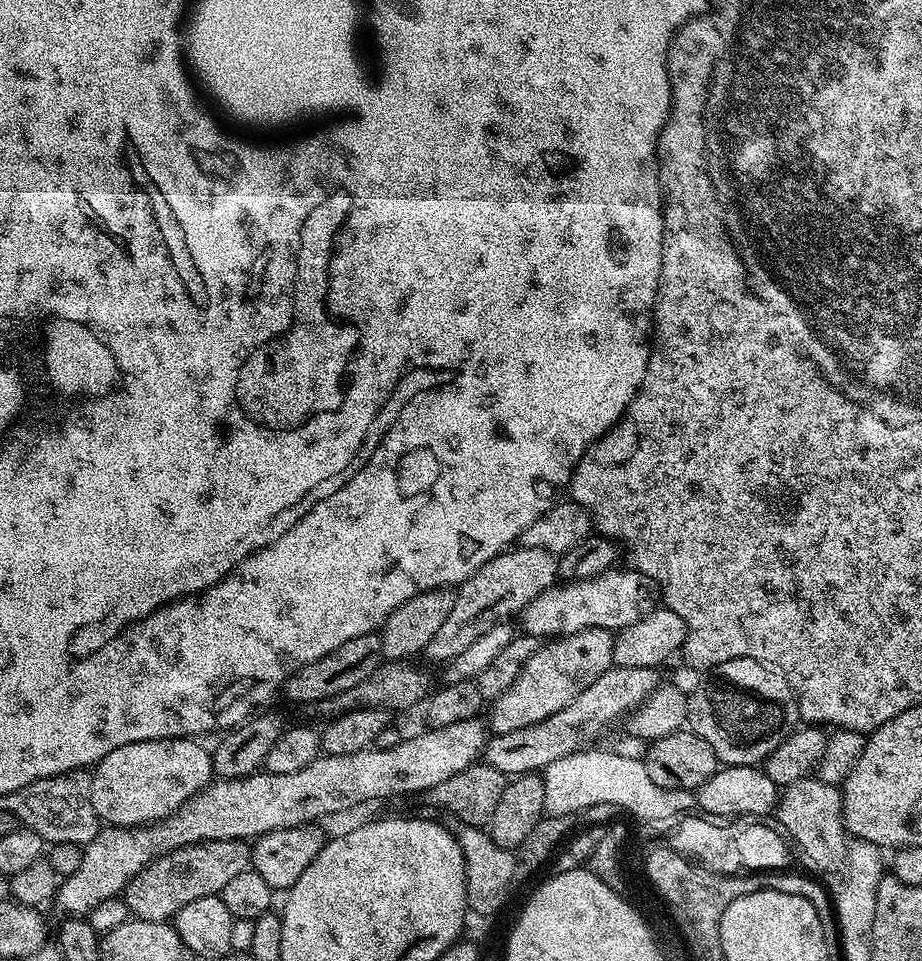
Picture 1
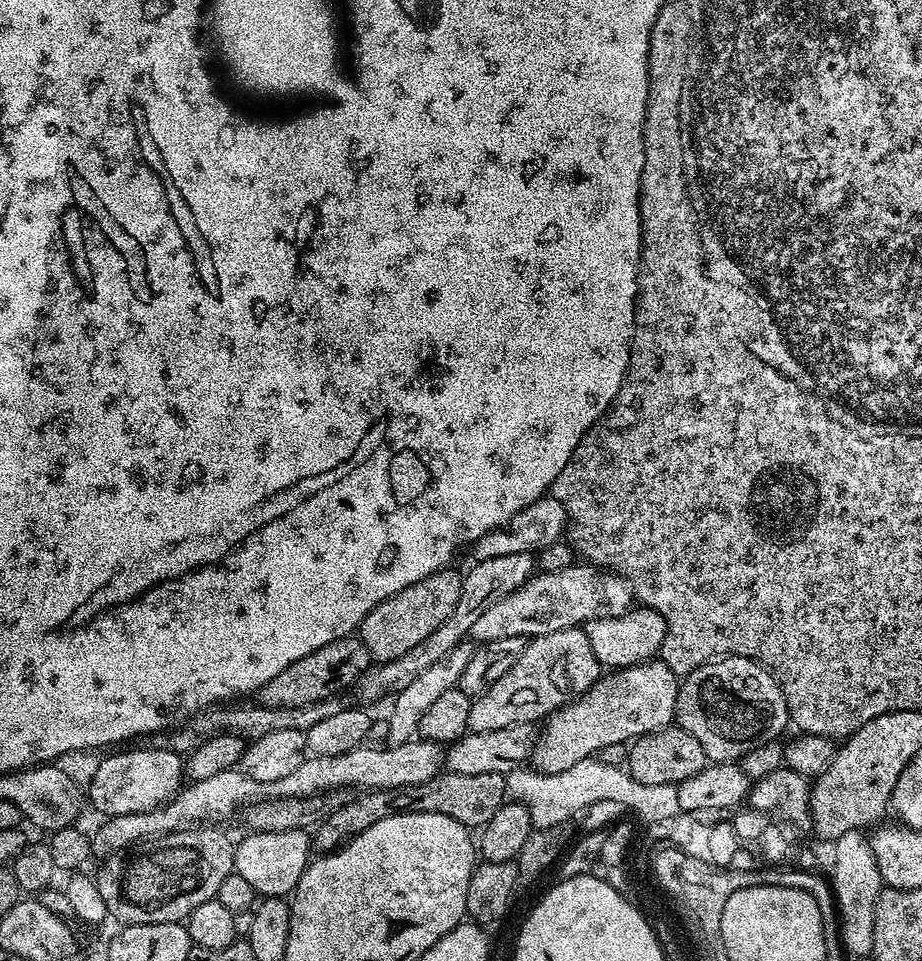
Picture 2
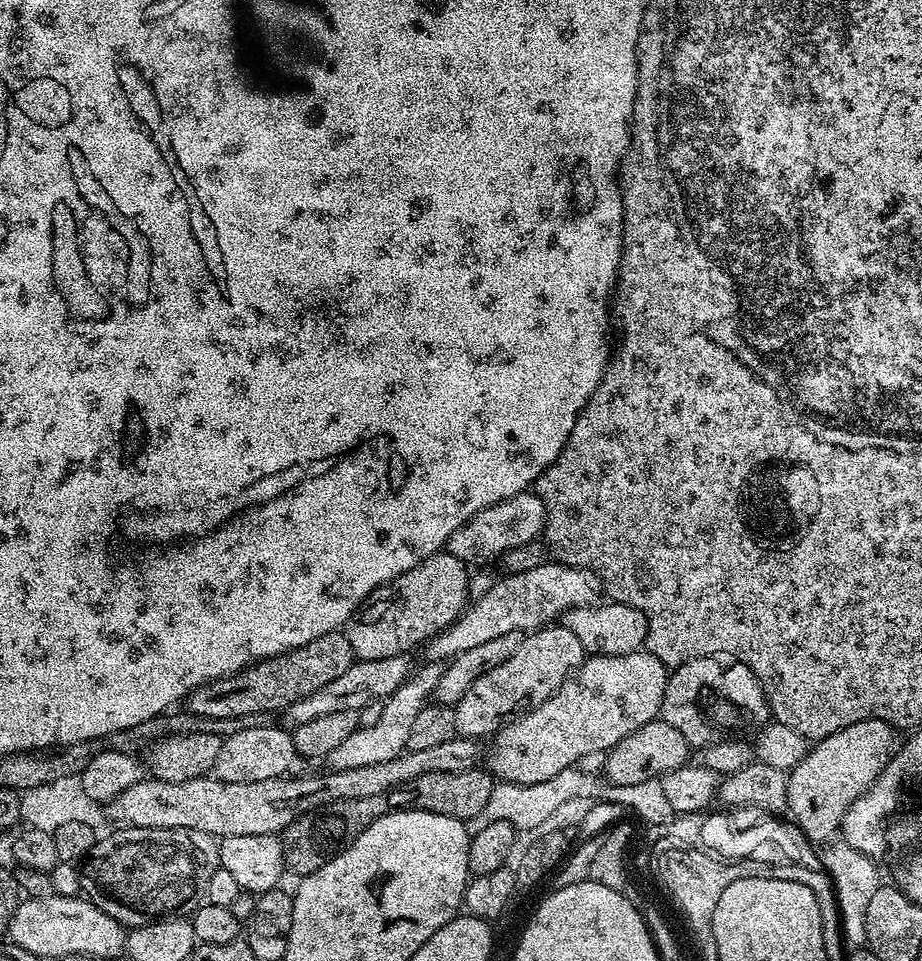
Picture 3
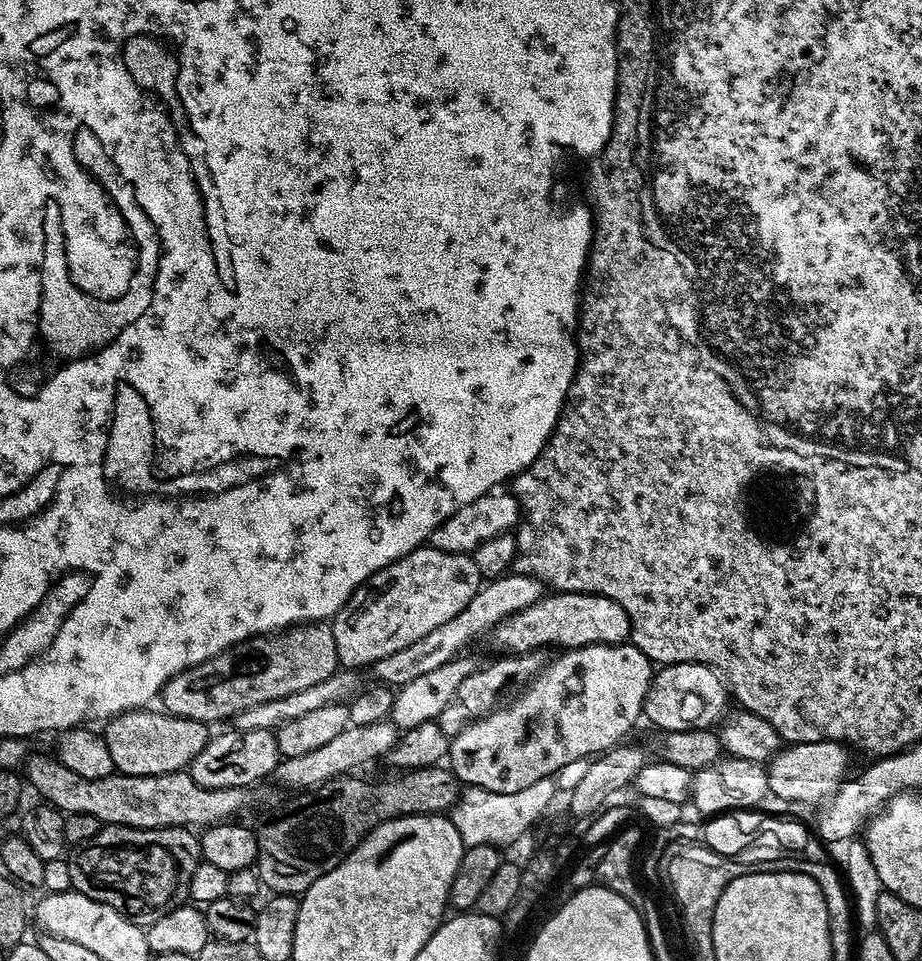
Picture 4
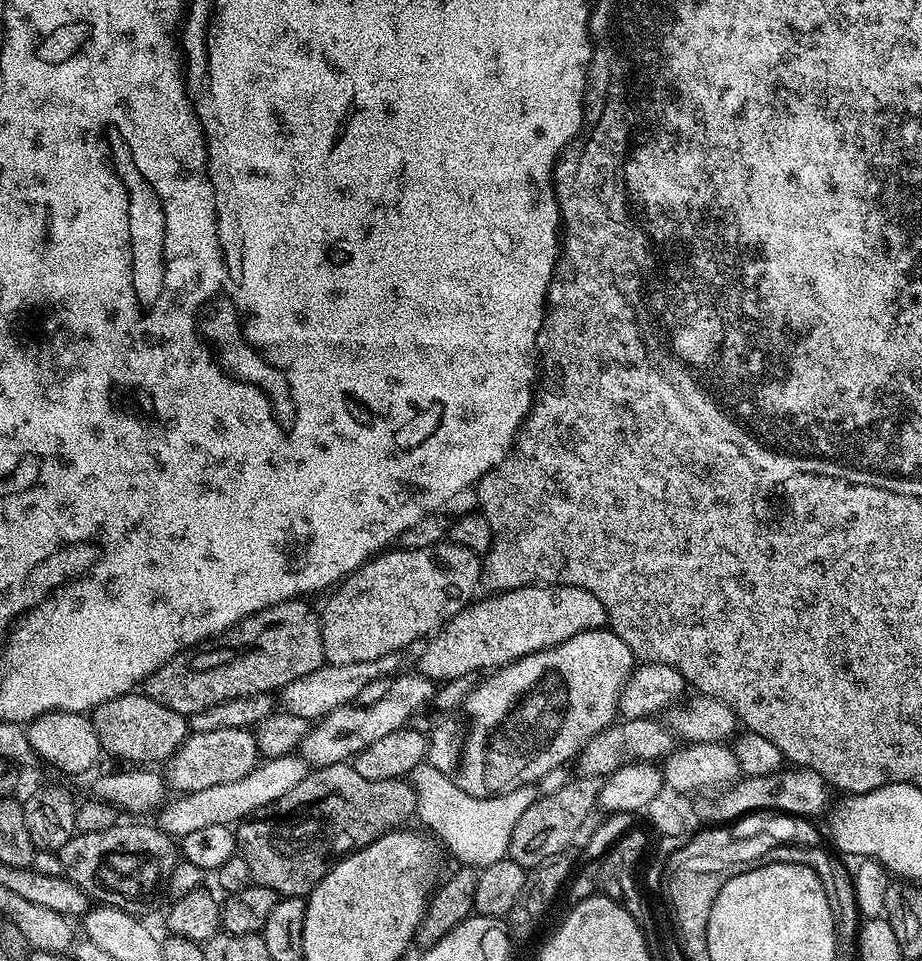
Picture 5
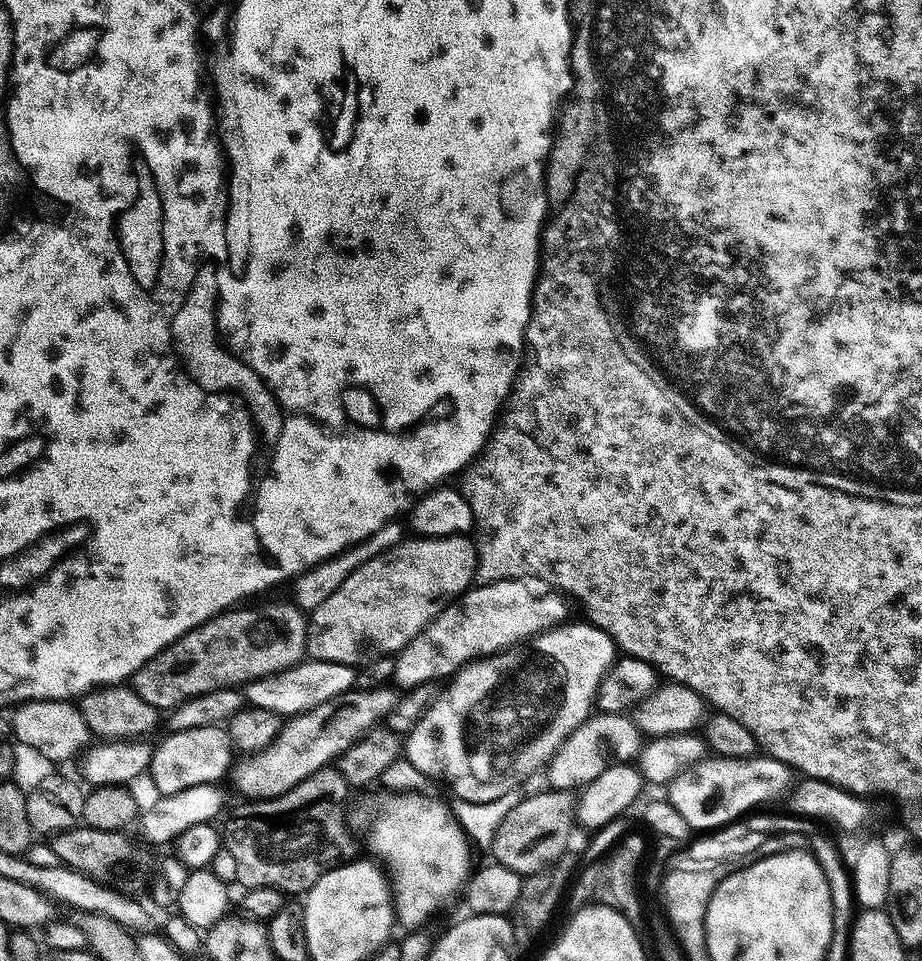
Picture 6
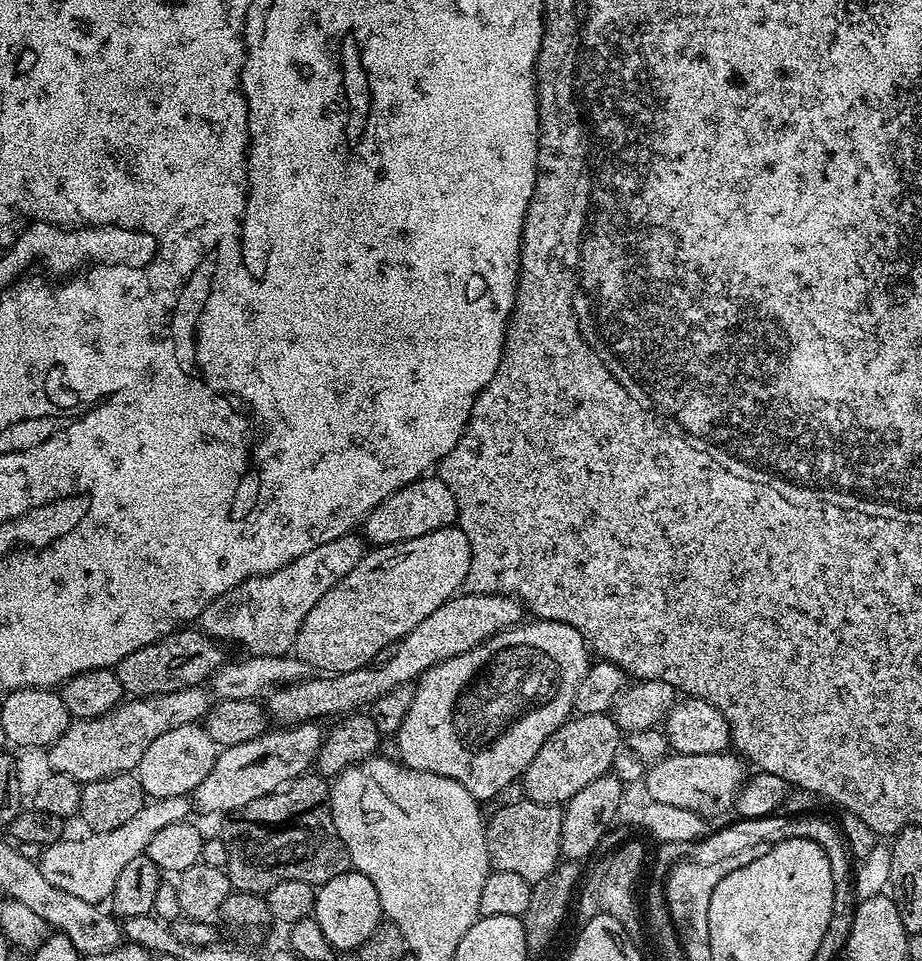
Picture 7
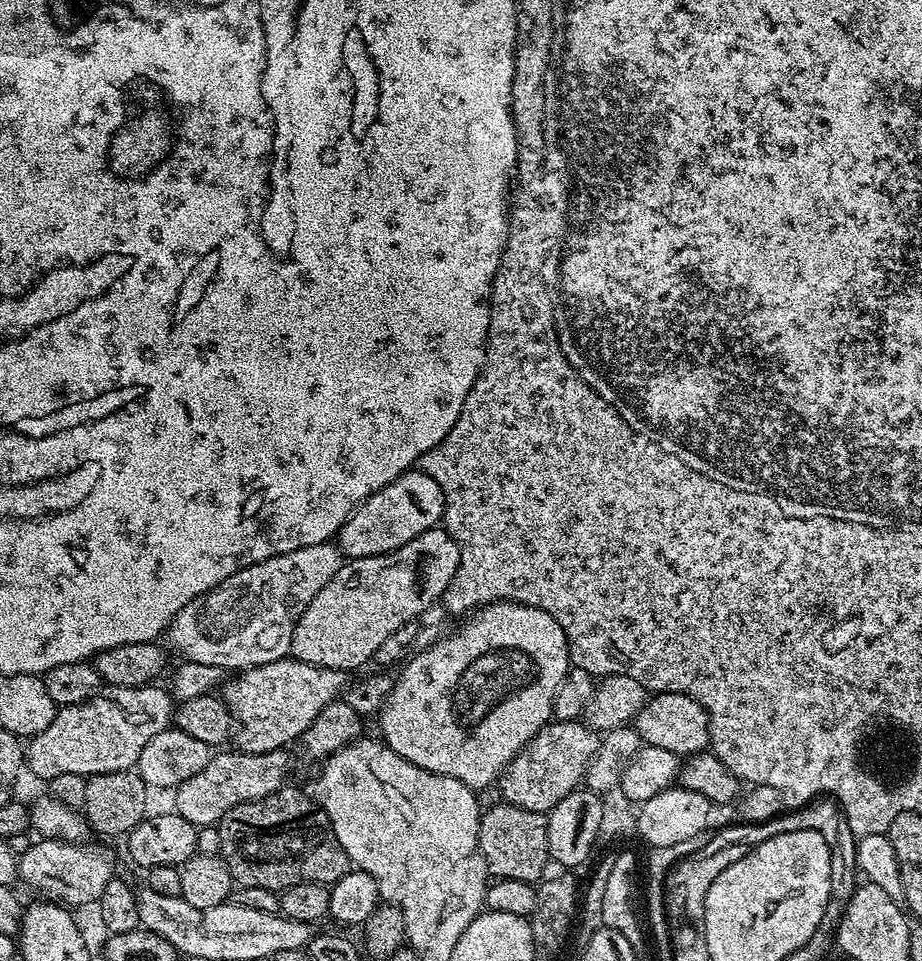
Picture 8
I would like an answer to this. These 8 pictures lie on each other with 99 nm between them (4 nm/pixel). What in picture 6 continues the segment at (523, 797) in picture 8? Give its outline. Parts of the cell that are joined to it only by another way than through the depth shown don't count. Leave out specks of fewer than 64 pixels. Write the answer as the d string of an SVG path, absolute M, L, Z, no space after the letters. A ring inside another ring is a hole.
M596 712L574 730L563 746L546 765L549 784L553 791L575 791L598 778L610 764L629 763L642 747L642 734L631 717L625 713Z

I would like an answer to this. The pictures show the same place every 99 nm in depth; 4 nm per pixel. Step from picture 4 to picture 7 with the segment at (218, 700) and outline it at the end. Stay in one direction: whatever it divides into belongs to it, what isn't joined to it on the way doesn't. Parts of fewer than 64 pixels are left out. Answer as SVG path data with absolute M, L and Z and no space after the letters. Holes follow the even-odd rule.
M177 630L163 636L152 644L142 646L142 650L134 650L134 654L126 654L126 658L116 664L116 677L129 697L157 696L183 688L195 688L203 685L223 667L226 663L224 648L204 631L188 631Z

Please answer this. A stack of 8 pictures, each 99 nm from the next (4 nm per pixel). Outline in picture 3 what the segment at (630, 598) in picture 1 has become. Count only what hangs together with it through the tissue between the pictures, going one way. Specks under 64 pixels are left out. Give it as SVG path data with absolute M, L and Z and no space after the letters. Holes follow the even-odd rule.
M545 562L534 570L513 572L503 578L505 580L497 579L486 595L473 599L451 627L428 641L423 649L425 661L451 662L458 654L462 654L462 650L482 646L482 642L502 638L502 634L527 633L529 630L543 628L559 621L571 608L598 604L602 600L599 576L583 568L570 568L559 562Z

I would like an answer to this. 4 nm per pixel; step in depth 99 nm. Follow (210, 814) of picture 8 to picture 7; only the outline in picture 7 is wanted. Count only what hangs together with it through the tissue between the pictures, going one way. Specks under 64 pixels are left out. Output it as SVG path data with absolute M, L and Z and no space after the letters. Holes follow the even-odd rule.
M316 722L297 724L295 726L280 726L273 730L265 731L263 736L254 738L250 742L238 742L238 746L220 748L214 766L202 782L198 782L194 793L194 804L204 812L224 812L231 814L242 806L254 802L271 792L278 792L289 785L299 776L305 775L315 765L316 755L320 749L320 743L324 741L325 733L320 732L321 725Z

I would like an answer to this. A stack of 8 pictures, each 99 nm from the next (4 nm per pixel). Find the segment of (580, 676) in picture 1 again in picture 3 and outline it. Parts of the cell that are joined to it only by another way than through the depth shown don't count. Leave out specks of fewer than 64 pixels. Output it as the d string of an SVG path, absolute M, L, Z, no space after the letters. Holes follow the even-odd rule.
M545 626L529 631L522 646L518 646L506 662L486 669L452 708L456 735L475 741L479 741L480 736L495 737L504 723L507 725L517 714L538 707L559 692L585 659L582 642L563 626Z

